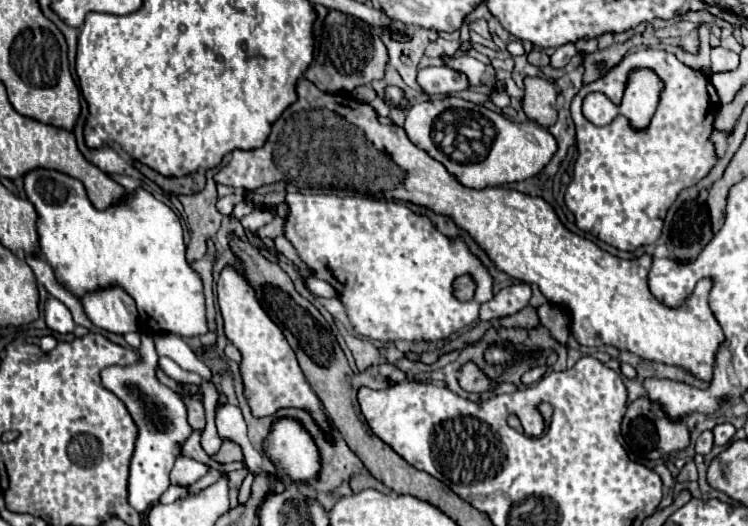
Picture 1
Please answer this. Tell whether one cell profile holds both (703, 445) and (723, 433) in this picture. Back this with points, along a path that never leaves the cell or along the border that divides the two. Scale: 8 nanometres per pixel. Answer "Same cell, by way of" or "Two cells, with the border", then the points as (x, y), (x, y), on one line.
Two cells, with the border (712, 431), (714, 436), (714, 445)

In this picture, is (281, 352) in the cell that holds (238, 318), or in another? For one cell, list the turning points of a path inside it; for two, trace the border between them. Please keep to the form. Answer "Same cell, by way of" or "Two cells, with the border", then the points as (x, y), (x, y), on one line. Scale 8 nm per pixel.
Same cell, by way of (255, 335)

